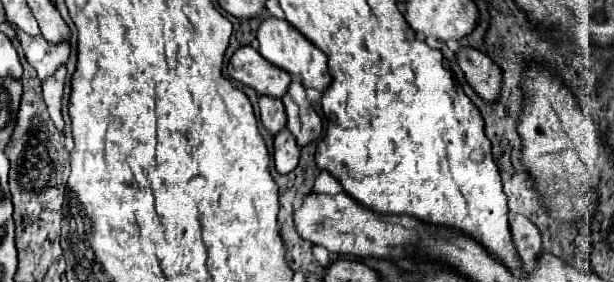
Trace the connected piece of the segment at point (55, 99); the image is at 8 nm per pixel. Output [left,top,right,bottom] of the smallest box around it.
[42,68,66,132]

